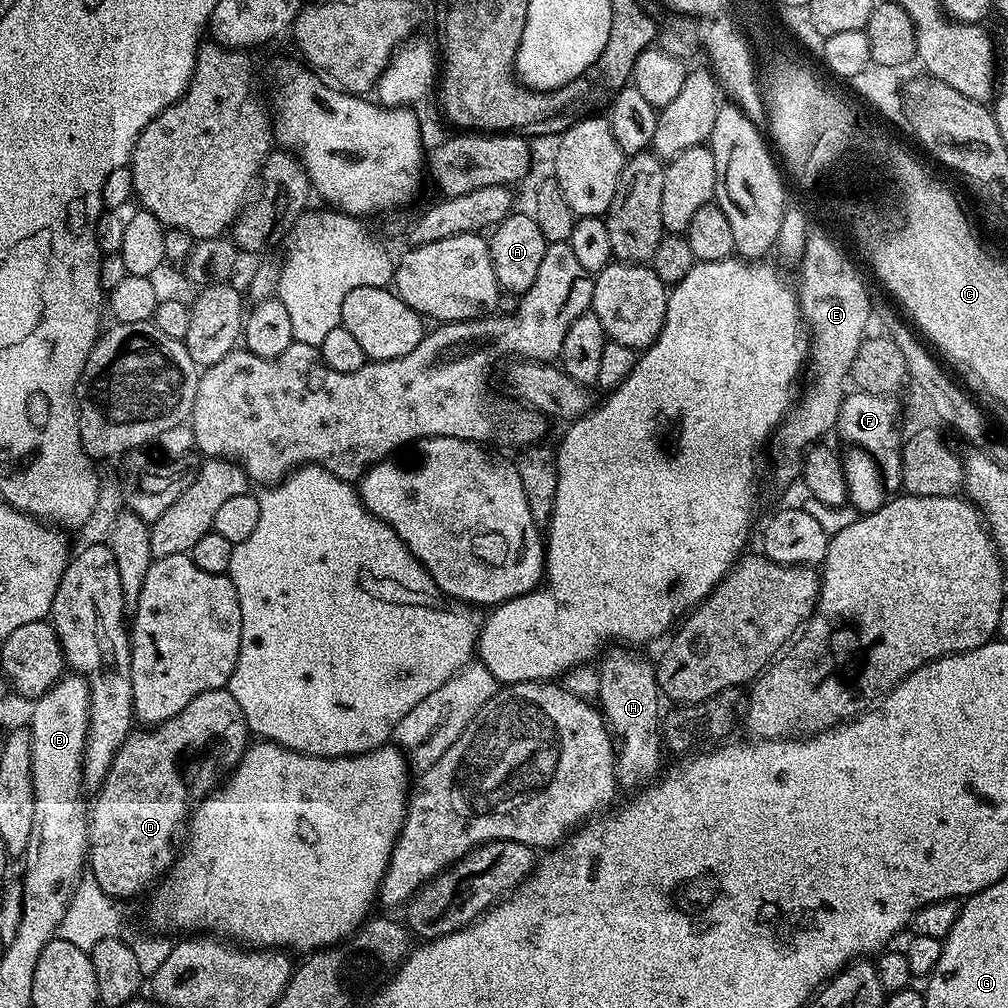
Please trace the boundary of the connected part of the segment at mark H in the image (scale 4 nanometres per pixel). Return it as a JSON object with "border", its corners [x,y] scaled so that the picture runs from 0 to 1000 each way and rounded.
{"border":[[[619,641],[616,647],[607,647],[598,652],[599,660],[594,660],[595,685],[593,701],[603,715],[603,721],[611,737],[611,772],[616,783],[635,784],[648,777],[656,769],[655,742],[657,746],[657,688],[651,676],[651,659],[638,651],[638,646]]]}

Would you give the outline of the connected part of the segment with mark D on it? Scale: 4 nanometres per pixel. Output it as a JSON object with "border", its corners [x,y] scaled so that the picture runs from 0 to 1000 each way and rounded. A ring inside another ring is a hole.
{"border":[[[225,682],[204,685],[200,688],[196,688],[196,692],[192,692],[192,696],[187,697],[185,699],[185,704],[173,708],[173,712],[148,721],[146,724],[139,725],[143,726],[138,726],[138,724],[132,725],[127,733],[123,735],[121,741],[115,746],[115,751],[103,773],[103,777],[98,781],[97,786],[99,786],[99,788],[96,790],[95,796],[90,797],[89,813],[87,815],[88,843],[86,856],[89,858],[89,867],[97,875],[97,879],[104,887],[119,895],[123,895],[126,889],[135,889],[138,885],[143,884],[146,886],[148,882],[166,866],[167,862],[175,856],[175,850],[177,848],[175,828],[177,828],[178,825],[180,828],[185,814],[190,809],[191,802],[193,802],[202,791],[210,789],[210,787],[229,770],[233,762],[238,759],[238,754],[242,751],[242,745],[246,743],[248,737],[246,717],[240,708],[240,700],[236,700],[236,696],[232,696],[232,688],[228,688]]]}

